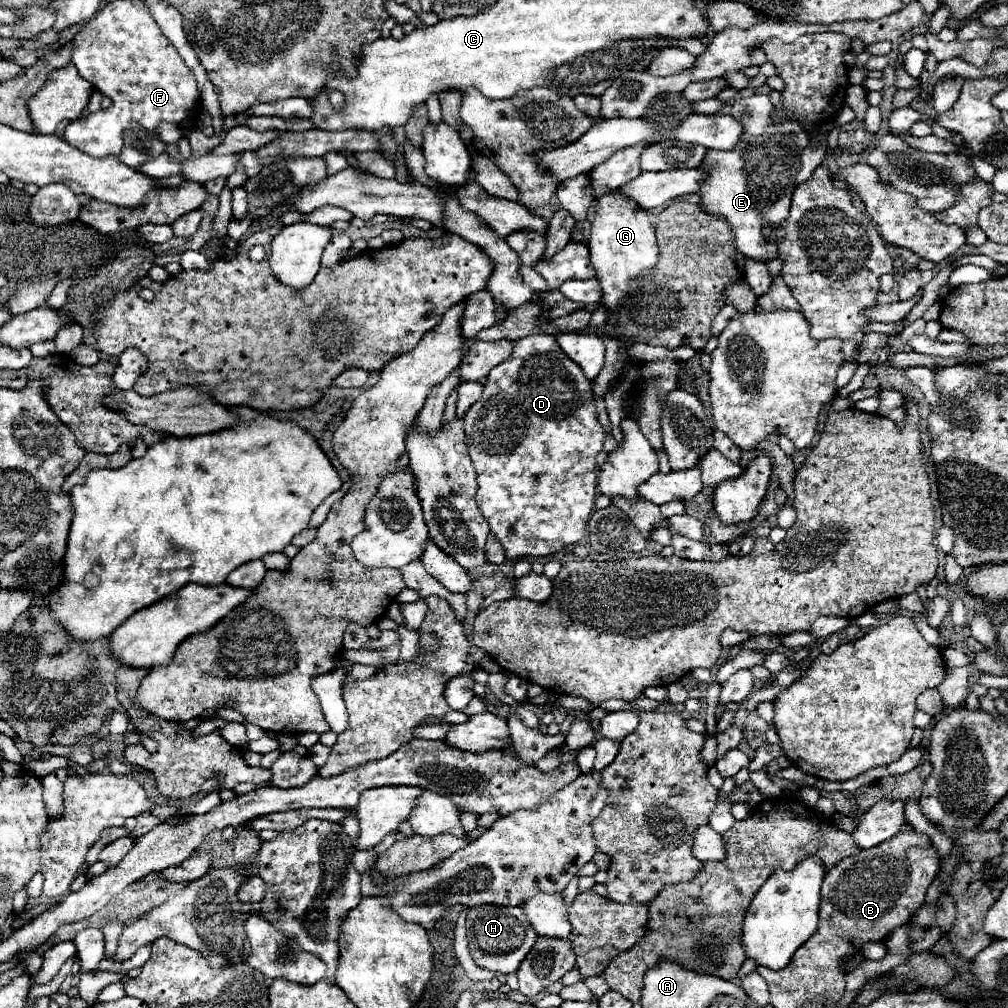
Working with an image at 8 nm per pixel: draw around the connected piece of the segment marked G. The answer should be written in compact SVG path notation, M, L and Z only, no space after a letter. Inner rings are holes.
M605 191L601 197L597 197L597 213L591 223L591 235L587 245L591 251L591 263L603 289L607 313L613 313L627 295L629 283L633 279L639 279L657 263L659 251L655 241L655 229L649 221L647 209L637 207L637 203L625 199L623 195L619 195L619 191Z

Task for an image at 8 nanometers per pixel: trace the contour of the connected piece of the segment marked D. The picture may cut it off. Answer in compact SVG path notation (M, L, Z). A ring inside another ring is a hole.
M529 335L517 339L513 355L493 367L487 375L483 397L463 419L469 457L479 481L475 501L491 531L501 541L509 561L517 561L519 557L549 557L565 547L579 545L585 535L597 493L595 457L605 441L591 389L591 381L561 351L553 335Z

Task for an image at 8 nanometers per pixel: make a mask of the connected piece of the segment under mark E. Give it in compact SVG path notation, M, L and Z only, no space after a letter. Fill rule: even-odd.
M751 95L737 101L731 109L731 115L743 125L743 139L733 151L707 151L703 165L709 167L709 177L701 185L701 207L713 217L721 217L729 223L731 233L735 237L735 247L749 259L769 261L777 257L777 247L781 239L785 239L783 223L789 217L791 195L797 187L797 173L799 173L799 157L801 151L809 143L809 133L793 121L775 121L773 119L773 103L769 95Z

